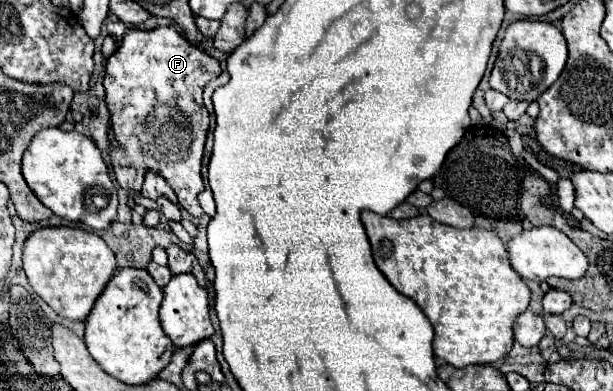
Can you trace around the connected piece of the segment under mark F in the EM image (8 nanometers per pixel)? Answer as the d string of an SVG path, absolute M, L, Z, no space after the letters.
M158 26L154 30L132 28L124 34L122 44L108 58L106 74L104 74L106 102L110 108L110 126L118 142L118 148L112 150L114 176L116 180L122 176L124 184L128 184L122 188L140 190L144 182L144 168L150 168L168 180L184 210L188 210L194 218L204 216L204 210L198 204L198 194L204 190L200 168L202 168L202 152L204 152L210 116L202 104L202 90L210 80L218 78L220 72L222 72L220 62L214 56L190 44L172 26Z

